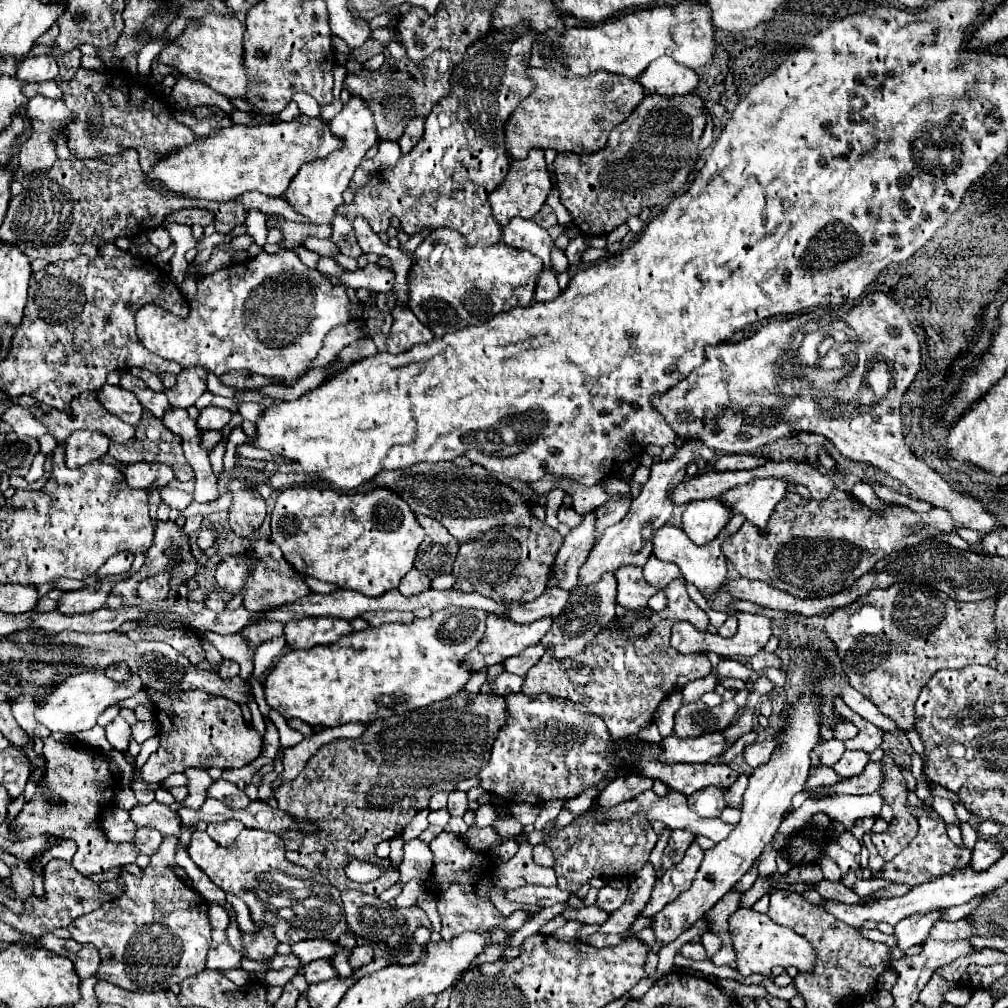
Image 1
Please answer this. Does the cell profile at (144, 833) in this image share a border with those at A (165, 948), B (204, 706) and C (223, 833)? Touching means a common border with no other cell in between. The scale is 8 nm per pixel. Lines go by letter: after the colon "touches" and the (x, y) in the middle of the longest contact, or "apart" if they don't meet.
A: touches (158, 848)
B: apart
C: apart

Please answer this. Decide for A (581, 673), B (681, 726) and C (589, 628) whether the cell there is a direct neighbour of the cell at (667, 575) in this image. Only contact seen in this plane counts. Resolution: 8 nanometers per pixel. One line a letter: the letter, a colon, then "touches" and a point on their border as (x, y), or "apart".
A: touches (670, 582)
B: apart
C: apart

